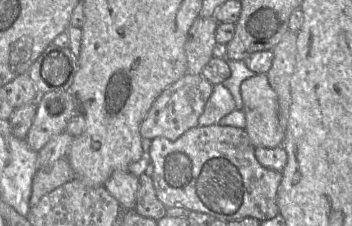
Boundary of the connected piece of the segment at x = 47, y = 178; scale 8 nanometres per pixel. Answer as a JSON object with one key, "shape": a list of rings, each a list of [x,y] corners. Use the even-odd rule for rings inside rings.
{"shape":[[[67,157],[57,160],[47,167],[39,168],[32,181],[30,208],[35,207],[44,195],[75,178],[77,176]]]}

